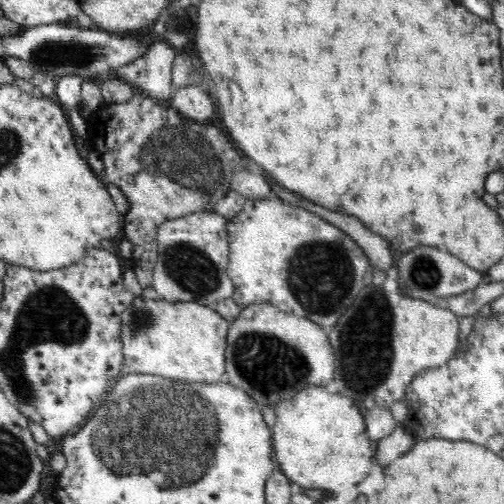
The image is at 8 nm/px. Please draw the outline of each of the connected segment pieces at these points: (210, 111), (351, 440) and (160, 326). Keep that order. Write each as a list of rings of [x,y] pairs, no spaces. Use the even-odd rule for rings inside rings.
[[[197,86],[180,87],[173,93],[169,103],[186,119],[196,123],[208,123],[214,118],[215,104],[209,94]]]
[[[308,386],[294,394],[288,400],[282,400],[276,408],[276,424],[273,427],[273,458],[276,467],[302,489],[332,490],[338,492],[344,486],[358,484],[362,480],[362,472],[368,472],[368,466],[374,458],[371,438],[366,434],[363,408],[352,398],[340,394],[330,394],[326,388]]]
[[[134,296],[122,317],[122,352],[128,372],[182,382],[214,384],[222,380],[229,323],[216,310],[196,302],[168,302]]]

